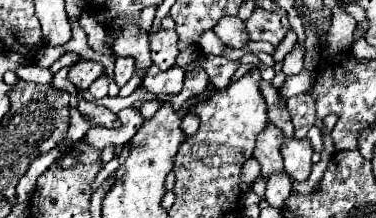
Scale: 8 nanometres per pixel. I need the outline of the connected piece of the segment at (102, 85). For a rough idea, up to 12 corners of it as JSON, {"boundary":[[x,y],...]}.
{"boundary":[[99,76],[89,88],[93,98],[107,96],[109,78]]}

